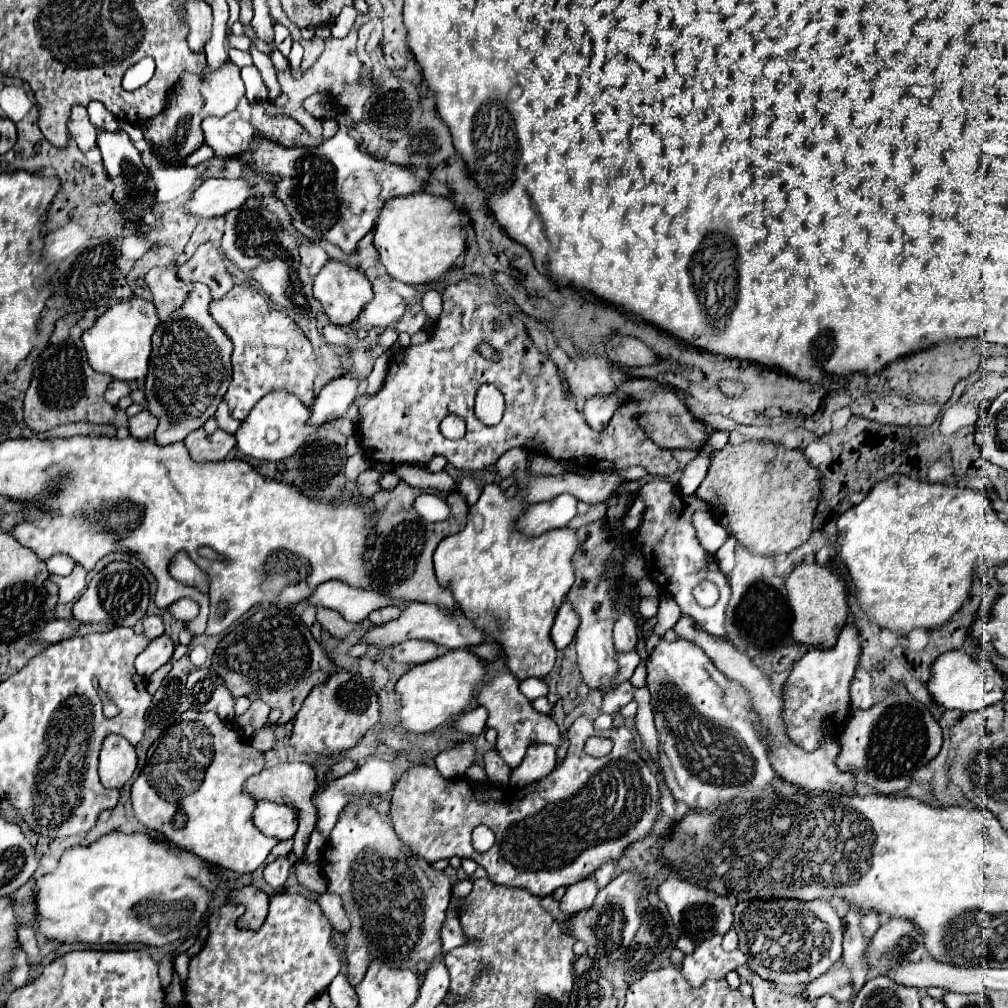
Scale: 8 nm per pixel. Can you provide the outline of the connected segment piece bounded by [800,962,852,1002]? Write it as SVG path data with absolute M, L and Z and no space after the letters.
M842 962L834 964L826 974L810 982L800 996L806 1000L816 1000L824 994L830 994L840 1002L848 1002L852 998L852 980L850 980L850 970L846 964Z

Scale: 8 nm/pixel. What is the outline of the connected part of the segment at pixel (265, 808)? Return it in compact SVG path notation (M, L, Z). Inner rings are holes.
M260 800L252 814L254 824L260 832L266 836L272 836L276 840L290 840L296 834L298 828L298 814L290 806L274 804L268 800Z

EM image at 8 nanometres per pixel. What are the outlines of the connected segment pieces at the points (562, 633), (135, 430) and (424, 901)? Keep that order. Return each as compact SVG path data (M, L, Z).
M564 602L558 610L558 616L556 616L556 622L552 626L552 640L554 644L564 650L572 640L574 640L574 634L576 634L576 626L578 626L578 618L576 618L576 610L572 610L572 604L570 602Z
M148 410L128 418L128 428L134 438L152 438L156 432L156 426L158 426L156 416L148 414Z
M364 796L340 812L322 854L328 890L342 898L350 920L350 928L344 934L348 980L356 986L362 982L370 962L384 962L386 966L416 972L422 982L424 970L418 970L418 962L430 966L436 958L444 956L440 952L440 926L444 924L444 910L448 908L452 886L444 872L434 870L420 856L412 854L392 824L368 802L370 796Z

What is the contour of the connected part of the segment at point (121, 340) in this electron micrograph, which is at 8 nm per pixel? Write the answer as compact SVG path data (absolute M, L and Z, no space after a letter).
M130 298L108 308L96 324L82 334L88 362L96 372L108 374L116 380L138 380L146 376L150 358L150 338L160 324L154 304L142 298Z

